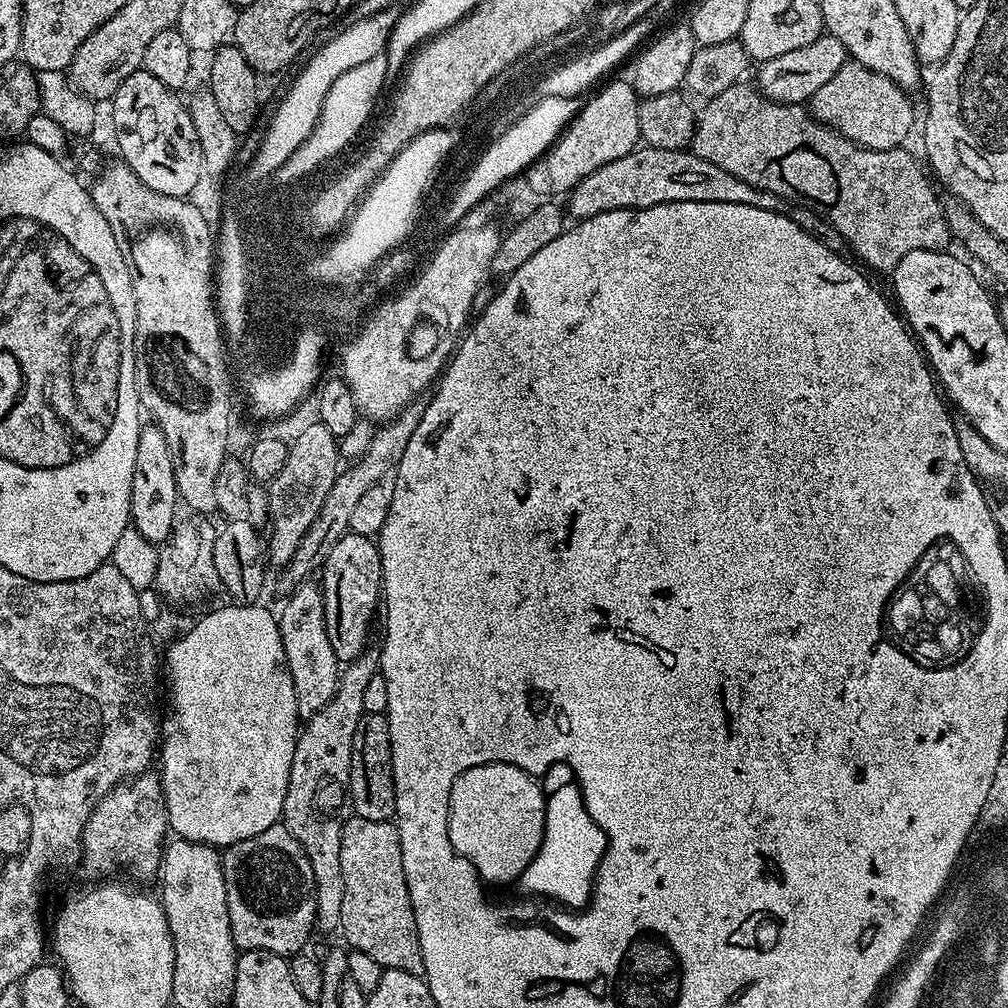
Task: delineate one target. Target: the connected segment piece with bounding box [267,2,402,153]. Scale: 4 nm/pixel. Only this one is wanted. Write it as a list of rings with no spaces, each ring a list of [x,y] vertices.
[[[394,2],[386,6],[386,10],[378,10],[375,14],[370,14],[370,18],[362,18],[362,22],[344,24],[337,36],[330,37],[305,62],[304,69],[293,78],[288,93],[281,98],[276,113],[267,121],[267,125],[272,128],[272,136],[280,136],[280,152],[293,153],[308,141],[318,122],[318,114],[322,114],[322,102],[330,86],[334,86],[334,80],[342,78],[346,70],[354,70],[354,66],[362,66],[362,62],[370,62],[370,58],[381,55],[401,13],[401,6]]]

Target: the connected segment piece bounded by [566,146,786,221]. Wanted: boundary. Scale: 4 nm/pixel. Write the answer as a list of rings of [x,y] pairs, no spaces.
[[[637,146],[630,154],[622,158],[614,158],[614,162],[606,162],[606,166],[582,178],[582,182],[578,182],[578,186],[572,188],[567,200],[567,211],[571,215],[573,212],[577,221],[594,218],[594,214],[602,214],[619,208],[645,208],[666,202],[730,202],[742,206],[758,206],[762,210],[771,212],[784,212],[786,208],[786,202],[781,196],[775,196],[766,190],[750,186],[750,182],[742,182],[742,178],[734,178],[734,174],[726,174],[726,170],[714,166],[714,162],[706,162],[706,158],[698,158],[690,150],[682,148],[658,150],[647,146]]]

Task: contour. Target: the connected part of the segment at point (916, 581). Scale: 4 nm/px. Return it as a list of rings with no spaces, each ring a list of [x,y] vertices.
[[[940,542],[930,545],[928,553],[892,597],[886,620],[896,631],[895,643],[915,664],[951,668],[971,650],[982,624],[978,615],[981,608],[982,596],[964,556],[951,543]]]

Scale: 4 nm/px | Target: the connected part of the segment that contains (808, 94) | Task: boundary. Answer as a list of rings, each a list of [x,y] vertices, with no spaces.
[[[821,34],[817,40],[810,42],[810,46],[801,46],[799,50],[789,50],[786,54],[778,54],[778,58],[763,61],[757,67],[760,69],[756,72],[754,84],[767,100],[776,104],[804,104],[811,101],[812,95],[822,90],[822,86],[826,86],[838,70],[842,70],[848,59],[847,50],[836,36]]]

